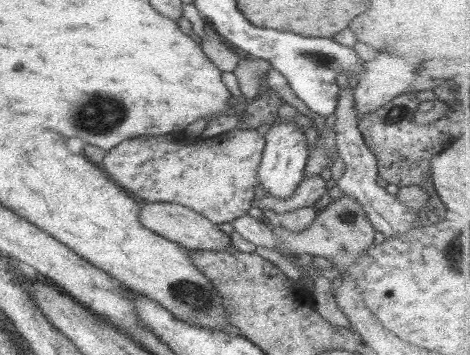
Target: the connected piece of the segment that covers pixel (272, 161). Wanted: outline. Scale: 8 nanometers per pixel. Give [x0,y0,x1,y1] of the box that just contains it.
[257,120,309,198]

